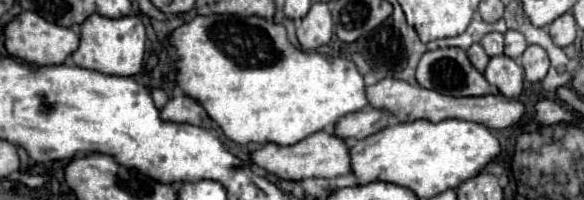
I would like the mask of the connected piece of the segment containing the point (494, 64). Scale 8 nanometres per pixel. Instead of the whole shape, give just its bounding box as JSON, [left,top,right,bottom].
[484,56,524,98]

